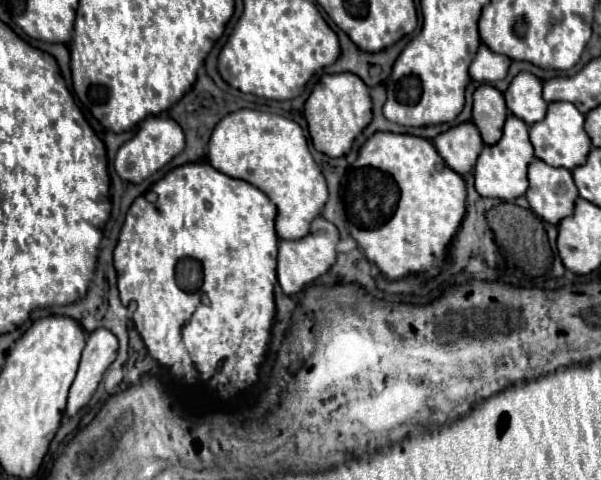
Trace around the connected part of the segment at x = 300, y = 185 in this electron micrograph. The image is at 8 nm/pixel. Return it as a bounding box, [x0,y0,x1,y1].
[207,109,327,239]

